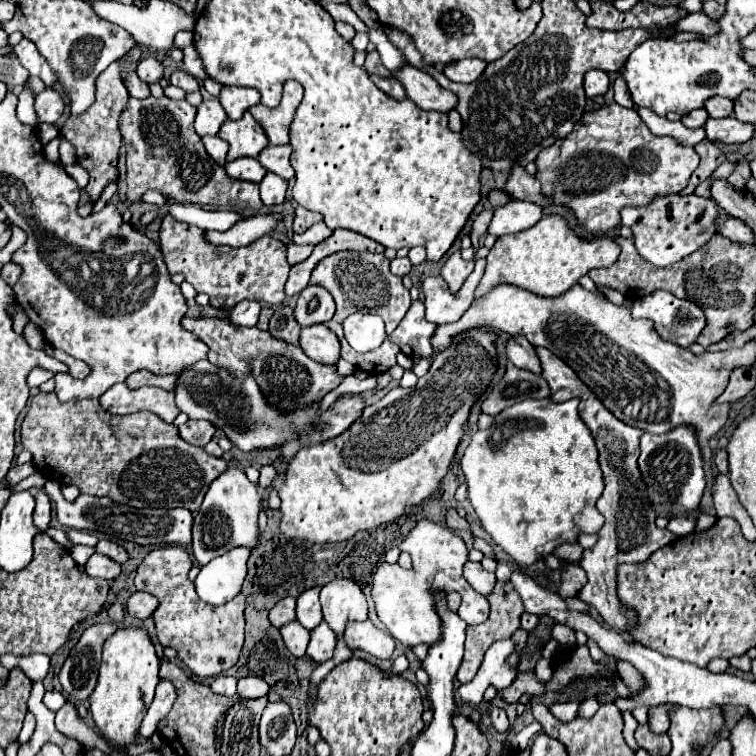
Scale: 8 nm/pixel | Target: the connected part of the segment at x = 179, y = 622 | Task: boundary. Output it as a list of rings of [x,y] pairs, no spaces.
[[[162,547],[150,551],[140,563],[134,585],[138,591],[154,595],[160,605],[154,611],[156,635],[164,647],[174,647],[178,657],[198,677],[214,677],[234,667],[244,643],[244,595],[236,595],[232,601],[212,607],[198,599],[194,583],[188,579],[192,567],[190,555],[182,547]]]

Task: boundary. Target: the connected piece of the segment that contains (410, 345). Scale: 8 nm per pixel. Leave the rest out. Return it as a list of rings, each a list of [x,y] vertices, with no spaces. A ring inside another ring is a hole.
[[[416,299],[412,301],[408,313],[402,317],[398,327],[388,335],[392,343],[400,347],[400,351],[412,359],[420,357],[428,359],[432,355],[432,343],[430,335],[436,331],[436,325],[426,321],[424,317],[424,301]]]

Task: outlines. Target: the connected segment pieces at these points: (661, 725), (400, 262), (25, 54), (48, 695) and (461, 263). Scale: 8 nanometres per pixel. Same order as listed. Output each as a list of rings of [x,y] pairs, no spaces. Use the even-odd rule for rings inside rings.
[[[650,707],[648,711],[648,725],[652,729],[652,733],[656,735],[664,735],[668,731],[670,725],[670,717],[668,717],[668,707]]]
[[[404,257],[404,259],[392,259],[390,261],[390,269],[392,269],[392,273],[394,275],[406,275],[406,273],[410,273],[410,269],[412,269],[412,263],[408,261],[408,257]]]
[[[22,39],[18,45],[14,45],[14,53],[18,55],[18,59],[20,59],[20,63],[24,65],[24,69],[26,69],[30,75],[40,77],[48,87],[56,81],[54,73],[50,71],[50,67],[48,67],[48,63],[44,61],[44,57],[38,53],[36,45],[32,45],[32,41]]]
[[[46,691],[46,693],[44,693],[44,705],[46,705],[50,711],[58,711],[64,703],[66,703],[66,699],[64,699],[62,693],[58,693],[58,691]]]
[[[454,251],[444,263],[440,275],[446,279],[450,291],[458,291],[466,281],[466,277],[472,273],[472,269],[474,269],[474,261],[464,261],[460,251]]]

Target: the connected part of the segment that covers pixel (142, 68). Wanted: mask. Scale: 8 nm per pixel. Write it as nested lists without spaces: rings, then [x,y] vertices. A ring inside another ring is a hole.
[[[148,57],[148,59],[142,59],[138,63],[138,69],[136,69],[138,77],[144,81],[144,83],[158,83],[164,73],[162,73],[162,63],[156,61],[154,57]]]

